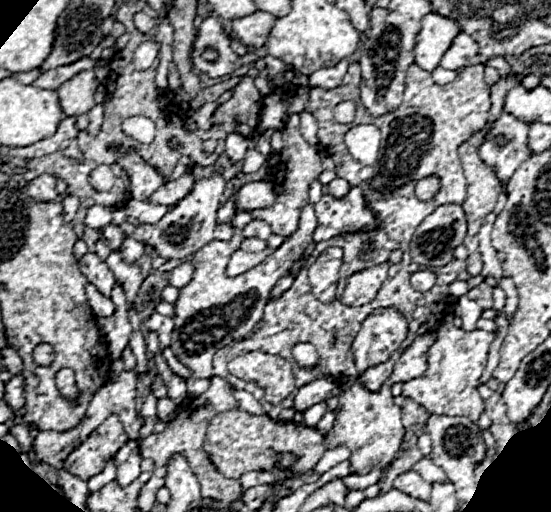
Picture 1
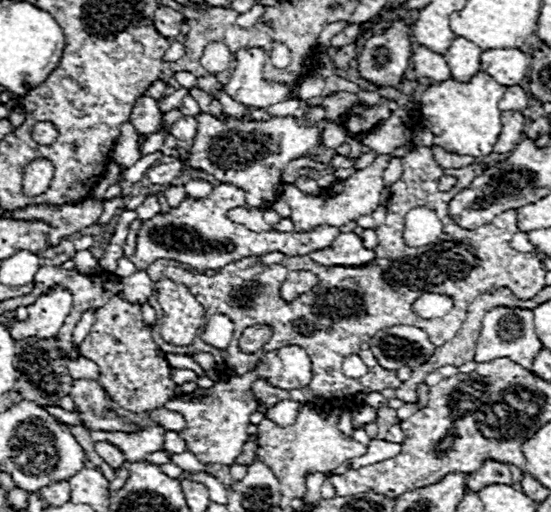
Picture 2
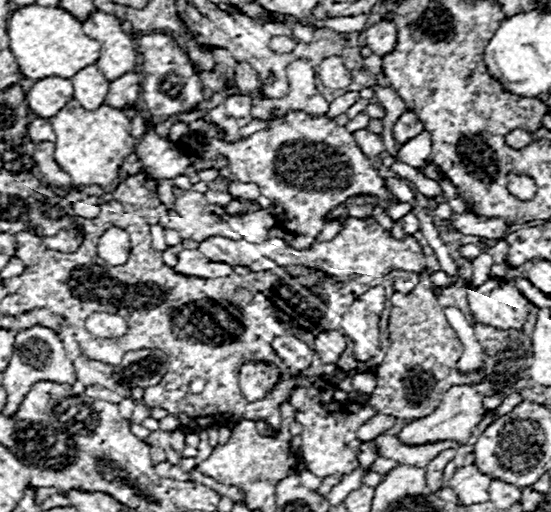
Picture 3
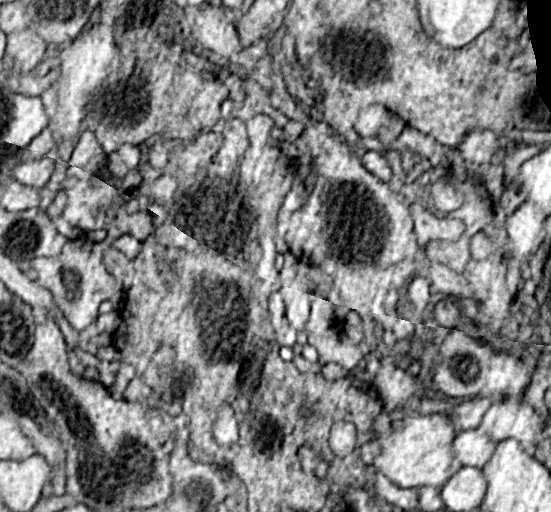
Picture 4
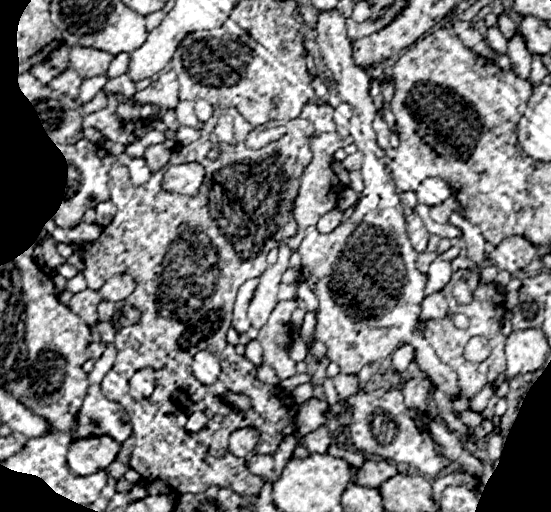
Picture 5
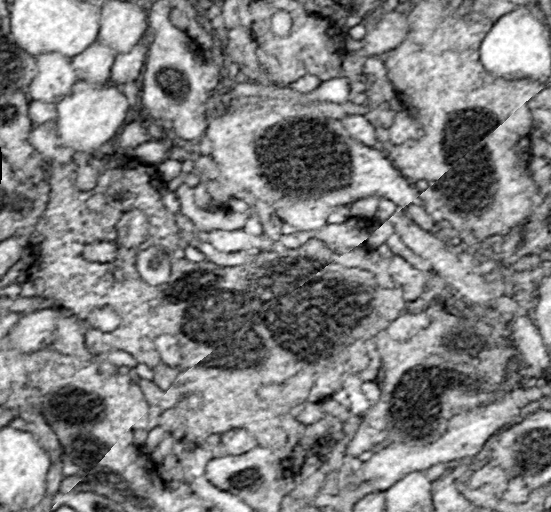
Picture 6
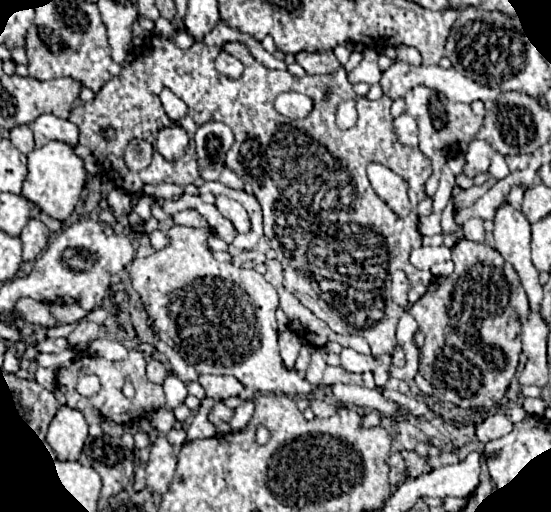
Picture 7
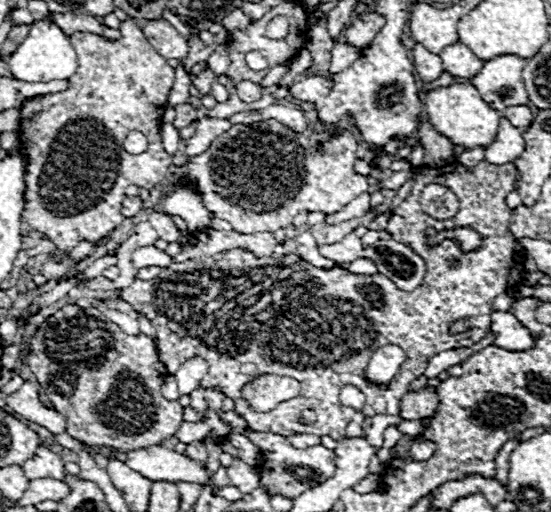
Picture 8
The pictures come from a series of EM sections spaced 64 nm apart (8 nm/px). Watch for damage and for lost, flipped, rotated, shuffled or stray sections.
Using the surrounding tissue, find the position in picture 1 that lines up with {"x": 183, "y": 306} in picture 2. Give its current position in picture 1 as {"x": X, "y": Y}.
{"x": 263, "y": 369}

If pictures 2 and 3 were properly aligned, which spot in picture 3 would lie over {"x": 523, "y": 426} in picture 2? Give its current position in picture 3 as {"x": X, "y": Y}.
{"x": 27, "y": 453}

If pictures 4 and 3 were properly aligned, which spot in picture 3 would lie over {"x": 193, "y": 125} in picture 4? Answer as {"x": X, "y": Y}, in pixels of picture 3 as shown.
{"x": 392, "y": 316}

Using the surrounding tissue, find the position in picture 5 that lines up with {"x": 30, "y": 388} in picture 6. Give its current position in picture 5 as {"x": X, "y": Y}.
{"x": 44, "y": 430}

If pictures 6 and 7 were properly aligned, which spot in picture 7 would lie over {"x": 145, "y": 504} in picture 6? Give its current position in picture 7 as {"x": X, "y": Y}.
{"x": 402, "y": 19}

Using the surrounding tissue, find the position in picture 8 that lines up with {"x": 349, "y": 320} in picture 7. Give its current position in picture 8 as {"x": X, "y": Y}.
{"x": 181, "y": 279}

